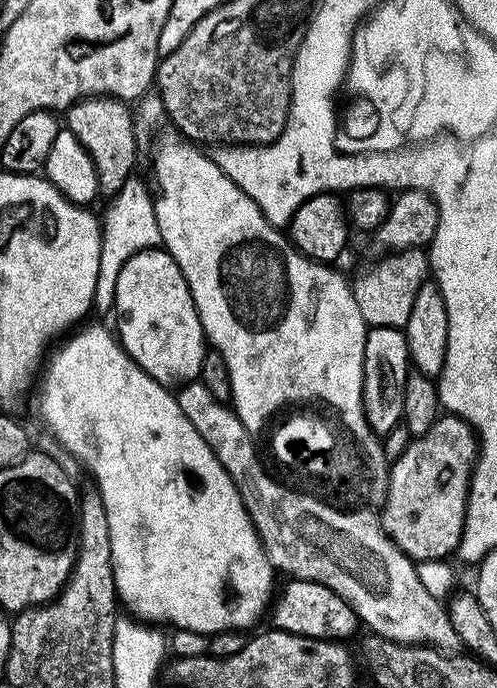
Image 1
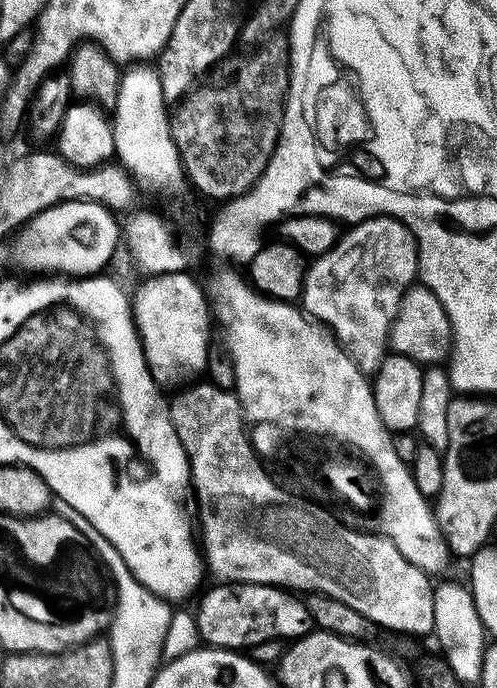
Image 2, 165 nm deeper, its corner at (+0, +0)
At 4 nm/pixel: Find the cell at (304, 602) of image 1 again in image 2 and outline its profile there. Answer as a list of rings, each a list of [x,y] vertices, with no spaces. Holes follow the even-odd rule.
[[[217,583],[194,608],[201,641],[210,648],[249,650],[268,639],[298,640],[313,631],[310,610],[303,599],[274,585]]]

